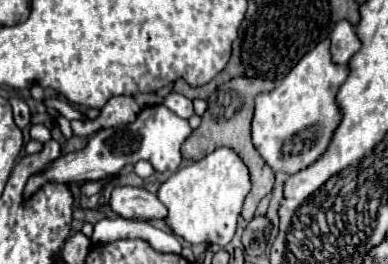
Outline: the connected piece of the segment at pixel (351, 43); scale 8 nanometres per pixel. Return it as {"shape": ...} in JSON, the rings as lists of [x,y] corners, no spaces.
{"shape":[[[342,20],[336,24],[336,28],[330,34],[330,54],[332,54],[332,62],[336,64],[346,64],[360,48],[358,36],[354,34],[354,28],[350,22]]]}

